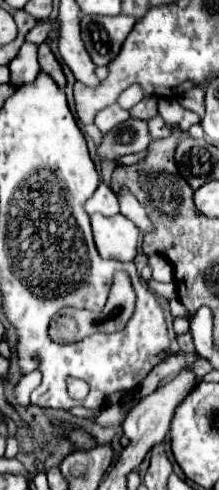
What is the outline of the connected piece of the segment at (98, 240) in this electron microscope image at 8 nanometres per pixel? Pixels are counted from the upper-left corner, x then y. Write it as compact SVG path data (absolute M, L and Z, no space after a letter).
M93 214L91 226L95 236L95 246L103 258L131 262L137 256L139 228L123 214L111 218L103 214Z

